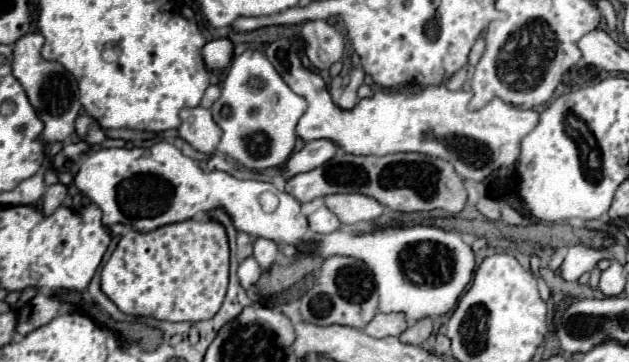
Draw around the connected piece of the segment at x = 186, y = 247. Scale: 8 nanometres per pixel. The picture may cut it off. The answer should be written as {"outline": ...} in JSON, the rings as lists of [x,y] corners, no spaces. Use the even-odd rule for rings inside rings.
{"outline":[[[185,220],[139,234],[127,230],[101,270],[103,294],[125,314],[153,316],[169,322],[213,318],[229,282],[229,244],[217,222]]]}

